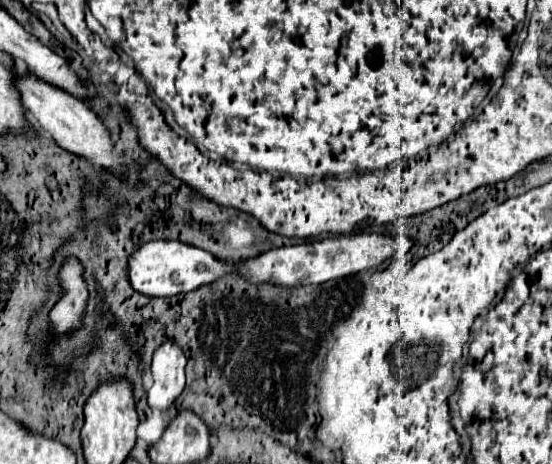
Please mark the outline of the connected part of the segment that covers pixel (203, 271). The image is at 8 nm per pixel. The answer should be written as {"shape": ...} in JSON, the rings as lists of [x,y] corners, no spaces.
{"shape":[[[178,240],[146,242],[138,250],[134,250],[134,254],[128,258],[128,280],[132,288],[150,298],[192,292],[204,284],[218,280],[228,270],[230,266],[226,266],[226,262],[216,260],[212,254]]]}

